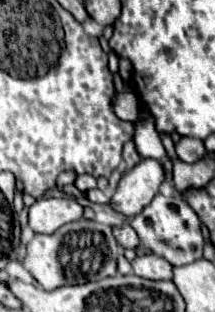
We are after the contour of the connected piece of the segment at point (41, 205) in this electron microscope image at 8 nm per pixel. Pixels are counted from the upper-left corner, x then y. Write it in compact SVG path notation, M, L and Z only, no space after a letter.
M47 197L37 199L31 207L31 231L51 235L61 225L69 221L77 221L83 215L83 207L79 201L69 197Z

